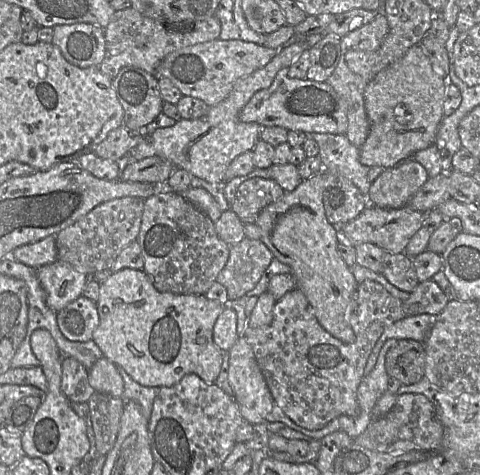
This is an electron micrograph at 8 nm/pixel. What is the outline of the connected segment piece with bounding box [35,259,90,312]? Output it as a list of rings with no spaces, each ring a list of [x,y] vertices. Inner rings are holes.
[[[59,259],[35,269],[47,295],[46,303],[55,312],[82,296],[83,289],[90,278]]]

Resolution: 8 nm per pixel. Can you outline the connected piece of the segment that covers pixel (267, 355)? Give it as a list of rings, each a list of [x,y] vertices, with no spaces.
[[[365,280],[358,284],[355,298],[351,302],[349,323],[355,333],[355,341],[347,344],[332,336],[320,325],[304,293],[294,288],[276,301],[272,322],[257,328],[248,326],[244,338],[253,349],[274,402],[297,425],[307,429],[320,429],[338,416],[356,417],[360,413],[357,389],[364,377],[368,356],[385,328],[407,316],[418,314],[437,316],[449,300],[449,297],[433,280],[420,282],[404,301],[392,296],[379,283]]]

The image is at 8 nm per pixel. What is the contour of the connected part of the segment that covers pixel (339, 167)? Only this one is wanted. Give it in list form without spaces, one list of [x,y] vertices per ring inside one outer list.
[[[306,133],[319,146],[319,157],[323,171],[345,177],[367,197],[371,182],[368,179],[370,167],[360,162],[360,149],[353,145],[345,134]]]

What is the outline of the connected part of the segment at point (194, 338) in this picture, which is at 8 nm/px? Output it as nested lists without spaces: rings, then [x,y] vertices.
[[[124,268],[112,273],[100,284],[96,302],[99,324],[92,340],[103,356],[121,367],[137,383],[146,387],[172,386],[186,374],[196,374],[216,383],[223,361],[223,352],[213,341],[213,327],[224,309],[206,295],[185,295],[159,292],[143,270]]]

